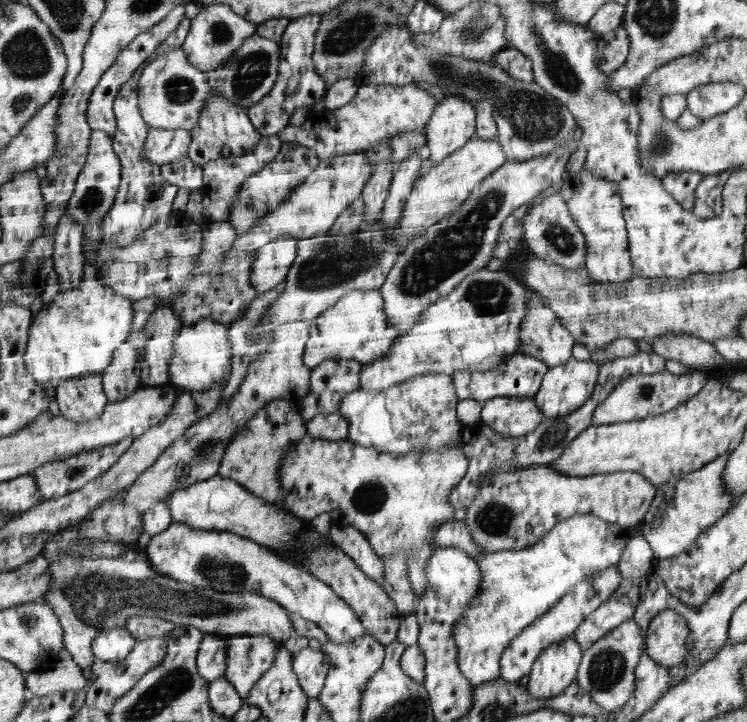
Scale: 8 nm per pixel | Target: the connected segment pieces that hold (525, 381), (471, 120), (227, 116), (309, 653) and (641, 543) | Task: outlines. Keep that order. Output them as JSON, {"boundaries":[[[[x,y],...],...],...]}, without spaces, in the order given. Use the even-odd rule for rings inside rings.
{"boundaries":[[[[514,354],[504,363],[497,365],[495,369],[486,371],[462,371],[458,370],[451,375],[454,380],[455,391],[459,400],[477,400],[485,403],[496,397],[533,398],[541,387],[541,382],[547,374],[544,362],[532,356]]],[[[445,96],[434,113],[431,114],[428,124],[424,126],[427,138],[425,147],[427,157],[436,165],[444,161],[474,136],[477,125],[477,112],[474,112],[474,106],[467,99],[460,98],[460,96]]],[[[211,94],[198,117],[198,124],[191,131],[191,146],[187,156],[192,162],[205,165],[208,161],[230,156],[242,156],[252,152],[261,141],[262,135],[256,130],[244,108],[224,99],[221,94]],[[229,146],[229,156],[224,156],[224,148]]],[[[305,647],[294,655],[294,669],[303,689],[314,699],[323,689],[329,669],[328,656],[321,650]]],[[[640,522],[635,526],[636,529],[631,531],[622,560],[617,564],[619,570],[623,572],[624,580],[639,579],[652,571],[652,562],[654,562],[655,556],[640,531],[642,524],[643,522]]]]}

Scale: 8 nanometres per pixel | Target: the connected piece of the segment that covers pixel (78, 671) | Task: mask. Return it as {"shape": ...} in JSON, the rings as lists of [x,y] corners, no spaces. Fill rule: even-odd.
{"shape":[[[63,650],[60,654],[60,660],[54,668],[28,673],[27,687],[34,695],[86,689],[87,673],[77,665],[68,651]]]}

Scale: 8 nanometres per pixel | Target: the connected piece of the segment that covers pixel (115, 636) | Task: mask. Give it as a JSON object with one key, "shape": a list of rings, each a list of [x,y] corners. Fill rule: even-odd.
{"shape":[[[118,627],[100,632],[99,636],[91,642],[91,649],[98,660],[117,664],[131,653],[136,643],[137,640],[129,630]]]}

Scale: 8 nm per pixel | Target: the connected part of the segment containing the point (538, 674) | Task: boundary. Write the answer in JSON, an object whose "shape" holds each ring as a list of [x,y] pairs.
{"shape":[[[568,637],[558,645],[549,646],[535,661],[534,668],[526,677],[527,690],[530,690],[531,696],[536,698],[548,699],[554,698],[563,693],[572,681],[578,676],[579,666],[583,658],[583,649],[575,638]]]}

